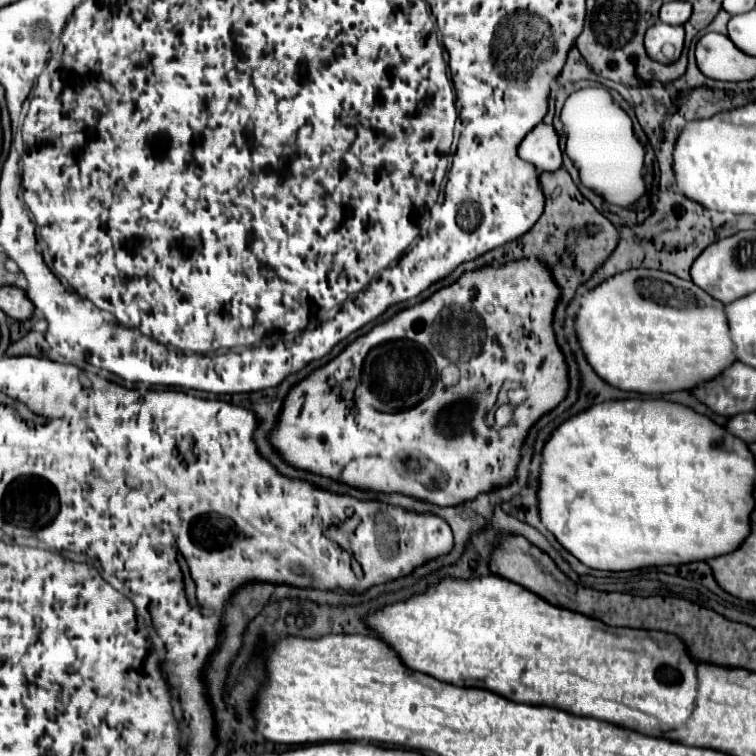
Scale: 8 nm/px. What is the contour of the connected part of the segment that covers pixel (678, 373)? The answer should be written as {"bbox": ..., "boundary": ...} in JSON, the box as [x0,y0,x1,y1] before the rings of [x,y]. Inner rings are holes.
{"bbox":[576,269,736,395],"boundary":[[[654,269],[622,271],[590,291],[576,317],[576,333],[594,371],[606,383],[622,391],[648,395],[686,391],[692,389],[692,385],[700,385],[700,381],[708,381],[708,377],[720,375],[720,369],[726,369],[732,361],[736,361],[728,321],[724,317],[724,303],[716,301],[692,281]]]}

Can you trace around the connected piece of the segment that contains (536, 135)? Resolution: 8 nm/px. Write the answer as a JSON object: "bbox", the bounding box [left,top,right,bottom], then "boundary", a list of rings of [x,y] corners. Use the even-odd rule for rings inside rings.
{"bbox":[518,125,562,171],"boundary":[[[536,125],[520,143],[518,155],[536,165],[538,171],[556,171],[562,167],[562,151],[558,145],[558,133],[554,125]]]}

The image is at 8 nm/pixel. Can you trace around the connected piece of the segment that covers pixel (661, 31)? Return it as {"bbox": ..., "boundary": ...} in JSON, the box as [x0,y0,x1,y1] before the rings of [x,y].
{"bbox":[646,23,684,63],"boundary":[[[656,23],[646,31],[646,53],[654,61],[672,63],[680,57],[684,47],[684,27]]]}

